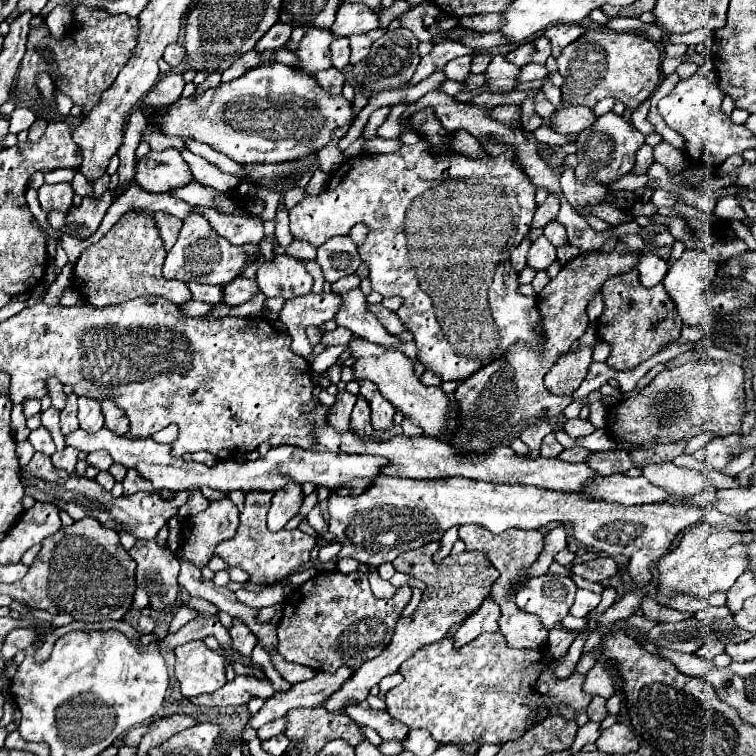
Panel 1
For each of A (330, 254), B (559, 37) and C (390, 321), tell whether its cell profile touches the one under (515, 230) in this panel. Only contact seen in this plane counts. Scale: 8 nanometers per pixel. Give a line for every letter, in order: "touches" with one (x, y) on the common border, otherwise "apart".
A: touches (330, 237)
B: apart
C: touches (402, 321)

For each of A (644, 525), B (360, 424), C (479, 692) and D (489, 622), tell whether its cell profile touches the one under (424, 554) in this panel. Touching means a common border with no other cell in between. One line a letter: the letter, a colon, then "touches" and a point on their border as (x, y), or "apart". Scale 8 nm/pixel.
A: touches (414, 548)
B: apart
C: touches (418, 650)
D: touches (476, 609)

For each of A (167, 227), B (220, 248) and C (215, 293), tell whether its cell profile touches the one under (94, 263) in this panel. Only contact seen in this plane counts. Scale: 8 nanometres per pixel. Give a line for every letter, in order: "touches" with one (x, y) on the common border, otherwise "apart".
A: touches (159, 234)
B: touches (167, 278)
C: touches (190, 291)

